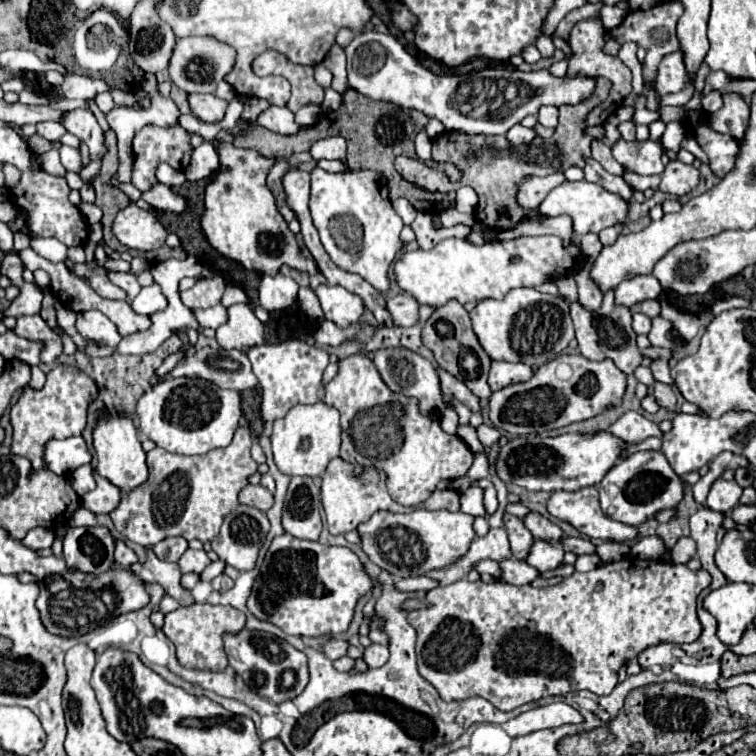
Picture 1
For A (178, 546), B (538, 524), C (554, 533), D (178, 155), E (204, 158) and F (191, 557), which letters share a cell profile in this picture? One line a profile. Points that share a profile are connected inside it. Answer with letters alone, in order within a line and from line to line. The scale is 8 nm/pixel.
A
B C
D
E
F

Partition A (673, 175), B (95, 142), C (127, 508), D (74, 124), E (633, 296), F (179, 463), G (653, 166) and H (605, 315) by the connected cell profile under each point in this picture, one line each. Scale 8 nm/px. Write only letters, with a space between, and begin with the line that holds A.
A
B D
C F
E
G
H

